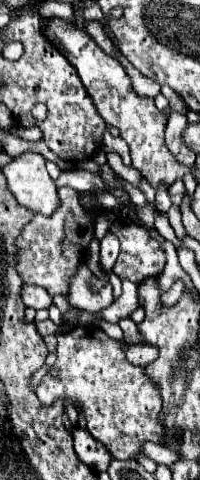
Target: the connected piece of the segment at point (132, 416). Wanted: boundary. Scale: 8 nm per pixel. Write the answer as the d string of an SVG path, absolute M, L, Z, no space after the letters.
M80 326L80 328L72 328L66 334L58 336L58 370L60 370L60 378L54 378L50 372L46 374L46 378L42 380L40 388L38 388L38 398L42 400L42 404L52 404L56 400L70 400L74 406L80 404L86 416L86 426L88 432L102 442L114 458L118 460L126 460L132 458L140 452L140 444L146 440L158 442L162 444L162 436L164 436L164 428L158 420L160 408L162 408L162 400L160 400L160 392L154 386L154 382L142 372L142 366L134 366L124 358L124 342L116 342L112 338L108 338L98 326Z

